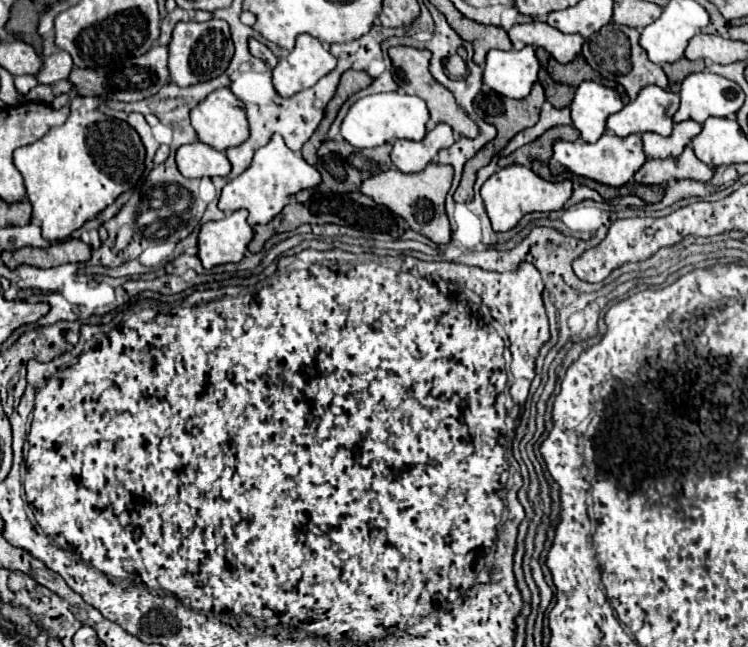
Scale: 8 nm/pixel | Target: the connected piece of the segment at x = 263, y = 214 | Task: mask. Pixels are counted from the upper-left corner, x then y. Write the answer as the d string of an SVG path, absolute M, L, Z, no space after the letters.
M275 134L263 148L255 152L251 166L243 174L239 174L237 178L225 184L225 188L221 190L221 198L219 198L219 208L223 212L235 212L239 208L245 208L249 210L251 226L267 224L291 202L291 198L299 190L313 188L319 182L321 182L321 174L317 172L317 168L307 164L299 152L289 150L283 138Z

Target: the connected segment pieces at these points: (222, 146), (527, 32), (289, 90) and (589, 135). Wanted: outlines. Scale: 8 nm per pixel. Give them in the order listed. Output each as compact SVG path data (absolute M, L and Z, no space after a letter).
M229 88L213 90L203 102L199 102L191 110L191 124L193 124L201 142L205 142L221 152L231 146L239 146L241 142L245 142L249 138L249 122L245 116L243 102Z
M545 22L515 24L509 30L509 38L511 38L515 50L525 48L527 44L541 46L561 64L571 62L583 46L583 38L579 34L563 34Z
M299 34L295 48L287 56L281 56L279 64L273 68L273 86L279 96L289 98L299 90L305 90L317 84L317 80L329 74L335 66L337 66L337 58L329 50L325 50L317 38L313 38L311 34Z
M581 82L571 102L573 126L581 132L585 142L597 142L605 132L607 116L623 108L621 96L603 84Z

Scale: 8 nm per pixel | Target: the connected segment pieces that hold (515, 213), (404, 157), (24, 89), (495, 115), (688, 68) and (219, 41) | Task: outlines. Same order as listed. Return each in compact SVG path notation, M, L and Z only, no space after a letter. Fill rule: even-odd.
M511 164L511 166L497 170L481 186L481 198L485 202L485 210L487 210L487 216L489 216L495 232L511 230L521 220L523 214L559 210L559 208L563 208L563 204L567 202L569 196L571 196L571 182L569 180L549 182L549 180L539 178L531 168L525 168L519 164Z
M437 124L427 136L419 142L413 140L397 140L391 150L391 162L401 172L419 172L429 162L437 158L441 148L449 148L455 142L455 132L447 124Z
M29 74L15 78L15 88L17 88L17 92L23 94L23 96L25 96L33 86L37 86L37 84L39 84L37 78L35 78L35 76L29 76Z
M539 82L533 84L533 92L531 92L525 100L505 98L505 96L499 96L497 92L485 92L485 94L481 92L481 94L473 100L475 114L481 116L483 120L487 120L489 124L493 124L493 126L497 128L497 136L495 136L495 140L491 140L489 144L485 144L485 148L481 148L481 152L477 152L477 156L473 156L473 160L467 160L467 162L465 162L465 170L463 170L461 184L459 184L459 188L455 190L455 194L453 194L455 202L469 202L469 200L473 200L473 184L475 184L475 174L477 174L477 170L483 168L485 164L489 164L489 160L491 160L497 152L501 152L501 150L507 146L507 142L509 142L517 132L533 126L533 124L539 120L539 108L543 106L543 102L545 102L545 92L543 92L543 86L541 86Z
M685 57L674 63L665 63L663 66L667 78L669 78L669 90L677 92L681 82L689 75L691 72L701 72L705 70L705 63L703 60L690 61ZM677 84L677 88L675 88Z
M211 18L209 22L195 22L195 20L177 22L169 44L171 82L179 86L191 86L197 82L217 78L227 70L231 56L233 56L233 42L231 42L229 24L225 20Z

